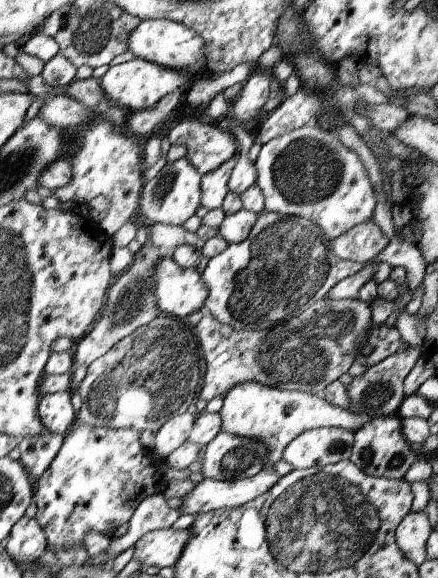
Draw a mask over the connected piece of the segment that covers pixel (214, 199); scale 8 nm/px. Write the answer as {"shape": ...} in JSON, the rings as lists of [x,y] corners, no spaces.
{"shape":[[[233,154],[227,161],[224,161],[217,169],[202,175],[200,181],[201,203],[209,210],[222,207],[225,196],[229,193],[227,182],[231,170],[235,167],[238,155]]]}

